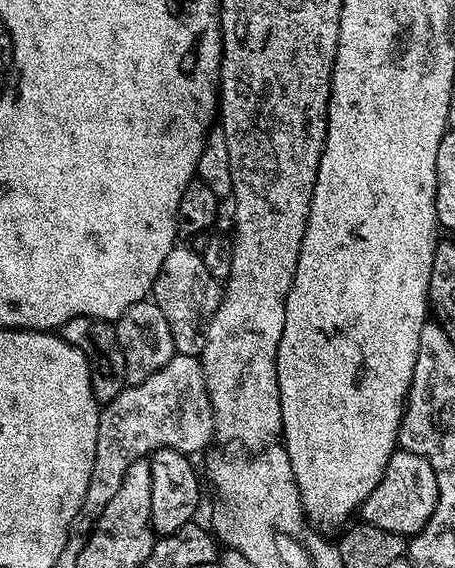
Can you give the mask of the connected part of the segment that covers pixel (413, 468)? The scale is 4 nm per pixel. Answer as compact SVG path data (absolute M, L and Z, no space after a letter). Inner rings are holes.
M396 448L395 454L385 467L385 475L377 487L365 499L361 507L362 520L373 527L381 527L383 531L393 531L404 539L410 539L423 529L425 523L435 514L439 488L436 472L423 456L415 452Z

